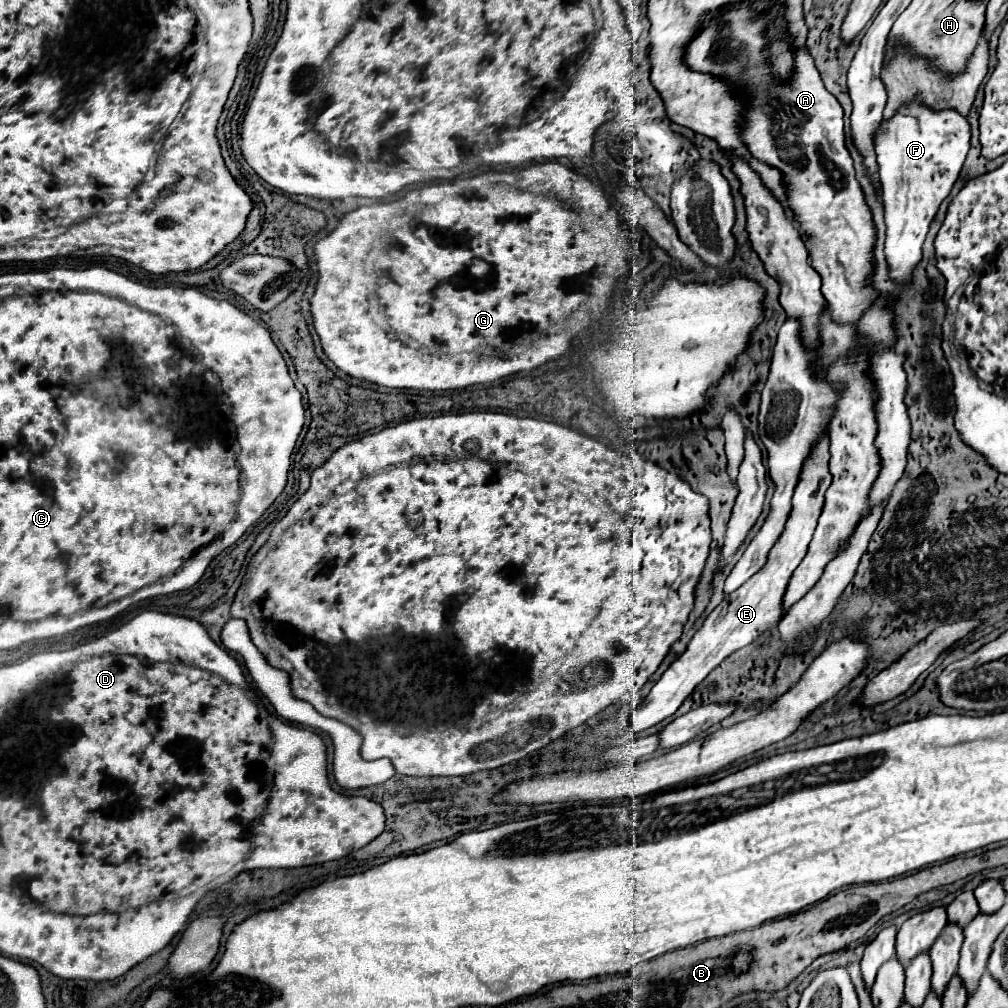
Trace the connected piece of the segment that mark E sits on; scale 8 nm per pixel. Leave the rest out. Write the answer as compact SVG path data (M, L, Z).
M823 436L823 440L819 442L819 448L815 448L815 456L811 456L811 464L803 468L803 480L799 480L799 488L795 488L793 510L787 520L787 532L783 532L783 540L775 544L775 550L771 550L767 564L755 576L751 576L751 580L747 580L735 592L727 594L725 600L707 616L705 624L697 630L687 650L667 668L667 672L651 688L649 696L641 702L637 712L631 716L631 722L629 722L631 732L643 732L663 722L665 718L673 716L677 708L683 704L683 700L693 692L693 688L715 666L719 666L721 660L725 660L729 654L737 652L739 648L755 642L763 632L777 628L779 618L783 616L783 594L787 590L793 570L799 566L799 562L807 554L807 546L811 542L819 512L823 508L825 488L831 484L827 460L829 460L829 444L827 444L827 436Z

